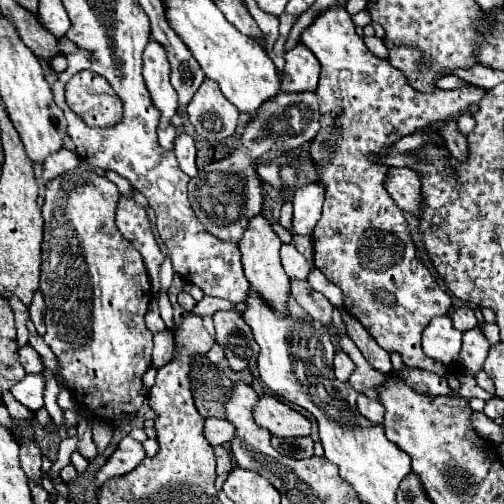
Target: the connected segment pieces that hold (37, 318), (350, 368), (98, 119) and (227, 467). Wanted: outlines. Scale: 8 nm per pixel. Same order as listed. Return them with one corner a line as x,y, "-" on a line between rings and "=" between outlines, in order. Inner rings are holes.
41,290
35,292
33,302
31,302
31,306
29,306
29,312
31,312
31,322
35,324
37,332
43,336
43,334
45,334
45,322
43,322
43,316
45,316
45,300
43,300
=
339,350
335,354
335,366
333,366
333,370
335,370
335,376
339,380
349,380
349,376
355,372
355,362
349,358
349,354
345,354
343,350
=
79,72
65,86
69,108
83,118
87,126
115,126
123,116
123,104
111,90
111,84
95,72
=
215,446
215,456
217,456
217,474
223,474
223,472
231,472
233,470
233,462
227,454
227,450
223,446

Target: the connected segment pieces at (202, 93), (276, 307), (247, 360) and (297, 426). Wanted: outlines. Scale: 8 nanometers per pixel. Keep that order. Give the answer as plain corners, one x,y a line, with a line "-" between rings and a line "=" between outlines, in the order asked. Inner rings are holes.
205,80
187,106
189,122
207,142
221,142
235,134
239,110
223,96
217,82
=
255,216
249,222
249,228
245,230
241,242
239,242
239,252
241,252
241,262
243,262
243,270
245,276
251,284
251,288
263,298
263,302
267,302
267,306
271,306
273,314
279,318
287,318
289,310
287,310
287,300
291,296
291,280
283,270
281,264
281,250
283,242
279,242
279,236
271,230
271,224
267,222
265,216
=
215,312
215,340
225,350
225,358
233,370
253,368
259,356
259,344
255,338
247,336
249,326
243,322
241,314
235,312
=
267,394
255,404
255,422
279,438
311,434
311,422
303,414
291,410
287,404

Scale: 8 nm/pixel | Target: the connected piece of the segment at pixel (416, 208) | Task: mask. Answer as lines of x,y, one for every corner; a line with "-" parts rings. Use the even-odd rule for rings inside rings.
391,168
387,176
387,192
393,196
395,204
409,212
411,216
423,216
423,194
421,178
417,170
411,168

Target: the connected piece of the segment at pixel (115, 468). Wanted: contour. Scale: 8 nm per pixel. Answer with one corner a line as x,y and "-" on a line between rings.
125,436
125,438
119,442
117,450
109,456
109,460
107,460
107,462
97,470
97,474
95,474
97,496
99,496
99,492
101,492
101,486
103,486
107,480
111,480
111,478
115,478
115,476
123,476
123,474
135,470
135,468
143,462
143,458
145,458
145,450
143,450
141,442
133,440
131,436

